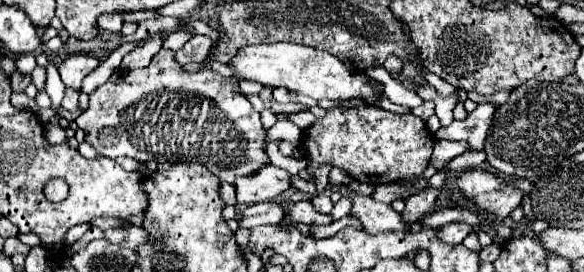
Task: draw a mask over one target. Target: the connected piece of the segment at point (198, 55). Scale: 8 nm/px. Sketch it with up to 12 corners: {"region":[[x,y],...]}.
{"region":[[193,36],[179,52],[177,62],[203,62],[211,40]]}

